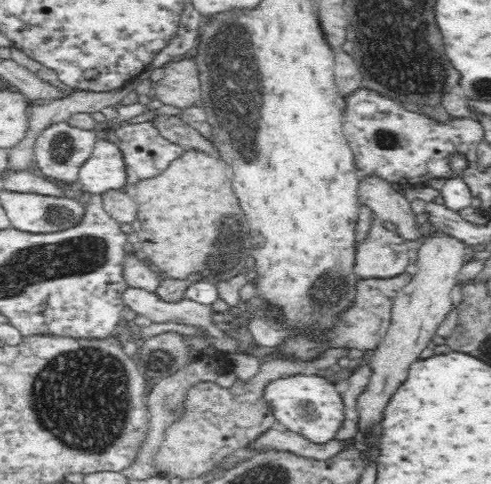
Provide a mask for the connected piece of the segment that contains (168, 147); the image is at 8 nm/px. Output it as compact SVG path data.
M153 121L135 124L120 122L112 123L112 125L114 129L112 134L116 136L114 144L118 147L122 161L124 161L124 184L116 190L120 193L125 193L130 186L136 186L140 182L154 178L154 176L160 176L168 168L168 165L182 156L182 153L186 150L181 144L176 144L173 140L162 136Z

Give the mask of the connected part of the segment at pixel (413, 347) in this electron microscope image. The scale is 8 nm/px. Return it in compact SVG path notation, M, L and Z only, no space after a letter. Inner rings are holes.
M432 230L422 247L418 248L418 260L415 262L418 272L411 276L408 285L394 294L392 304L390 304L388 328L376 348L368 352L360 362L364 365L368 364L370 376L368 376L368 384L366 384L364 392L360 392L356 398L358 412L356 428L358 428L358 432L355 437L346 440L332 439L326 443L316 444L298 432L268 430L255 440L255 444L267 444L277 450L317 461L327 461L344 449L356 451L356 455L362 456L364 460L368 460L372 454L376 454L378 446L380 446L378 426L382 422L384 408L386 408L388 400L398 390L398 386L406 380L408 368L404 368L404 366L412 364L414 360L420 358L420 350L428 346L436 334L437 327L453 308L450 290L457 284L459 271L463 266L464 248L465 245L459 240L436 230Z

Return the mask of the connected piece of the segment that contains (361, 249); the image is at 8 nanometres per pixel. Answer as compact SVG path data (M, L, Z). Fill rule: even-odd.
M375 220L368 236L357 244L354 273L359 279L394 278L405 273L409 265L408 246L405 240Z

